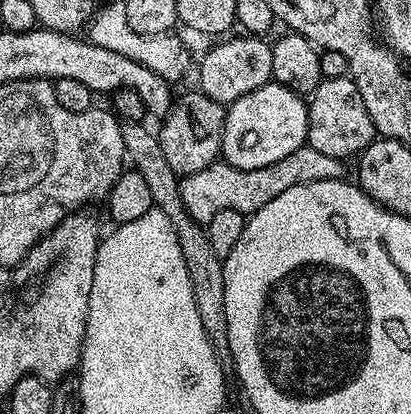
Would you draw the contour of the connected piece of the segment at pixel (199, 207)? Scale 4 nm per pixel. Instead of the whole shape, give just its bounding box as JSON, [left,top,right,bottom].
[179,145,344,224]

